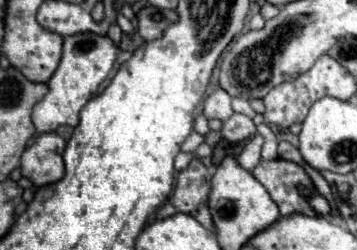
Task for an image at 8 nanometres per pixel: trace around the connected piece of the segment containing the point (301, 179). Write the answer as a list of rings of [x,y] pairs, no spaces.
[[[286,159],[260,161],[252,169],[252,175],[266,187],[282,217],[288,217],[288,213],[312,213],[312,217],[318,215],[310,205],[310,197],[300,193],[300,187],[314,189],[312,179],[300,165]]]

